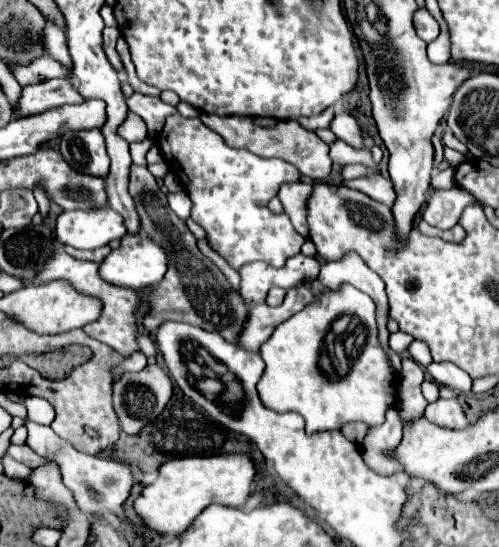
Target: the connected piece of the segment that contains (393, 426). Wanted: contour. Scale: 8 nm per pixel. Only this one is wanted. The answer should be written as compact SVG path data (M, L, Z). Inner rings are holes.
M389 406L389 410L385 412L385 422L381 426L371 427L361 446L363 460L369 464L371 470L379 474L401 472L401 466L387 458L387 452L395 450L395 446L401 442L401 434L403 424L397 406Z

